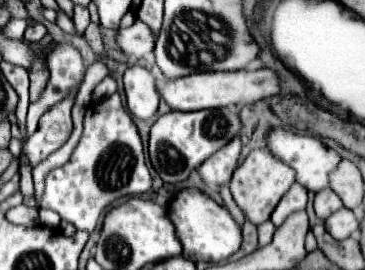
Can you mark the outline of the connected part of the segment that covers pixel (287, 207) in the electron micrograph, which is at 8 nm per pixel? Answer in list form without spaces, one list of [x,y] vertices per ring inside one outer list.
[[[294,182],[294,184],[290,186],[290,190],[288,190],[288,192],[282,196],[282,200],[278,202],[276,210],[272,212],[272,218],[270,218],[272,224],[274,224],[274,226],[280,226],[292,212],[304,210],[304,208],[306,208],[306,198],[308,198],[306,188]]]

